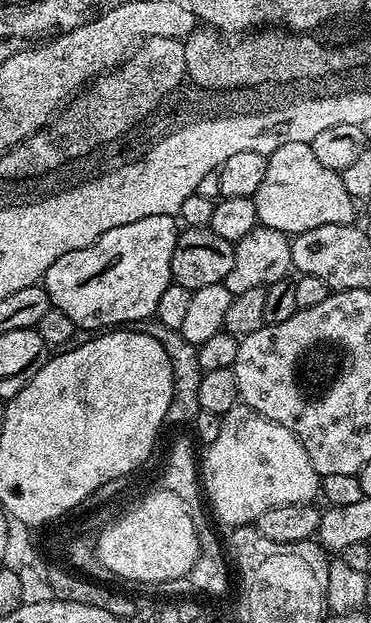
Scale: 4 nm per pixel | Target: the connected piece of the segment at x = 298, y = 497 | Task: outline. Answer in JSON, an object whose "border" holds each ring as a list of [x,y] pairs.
{"border":[[[238,404],[233,410],[223,414],[219,435],[204,451],[202,490],[206,495],[206,502],[212,505],[217,520],[228,526],[227,528],[255,523],[256,518],[262,516],[262,512],[266,512],[266,508],[312,502],[320,494],[322,475],[314,468],[312,458],[296,434],[282,424],[262,416],[258,411],[251,410],[249,406]]]}

